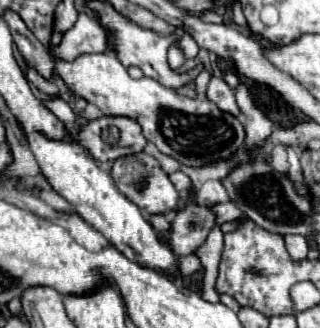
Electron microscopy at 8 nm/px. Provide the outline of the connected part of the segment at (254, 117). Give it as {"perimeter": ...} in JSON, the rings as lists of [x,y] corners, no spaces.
{"perimeter":[[[238,85],[236,103],[242,109],[242,123],[246,129],[246,147],[254,149],[270,137],[274,123],[258,107],[254,107],[246,85]]]}

